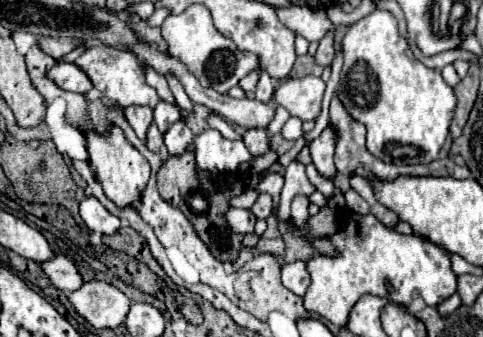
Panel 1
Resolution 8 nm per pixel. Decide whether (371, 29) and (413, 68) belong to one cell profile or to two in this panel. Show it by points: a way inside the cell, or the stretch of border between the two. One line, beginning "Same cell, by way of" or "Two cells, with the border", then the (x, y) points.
Same cell, by way of (385, 60)

